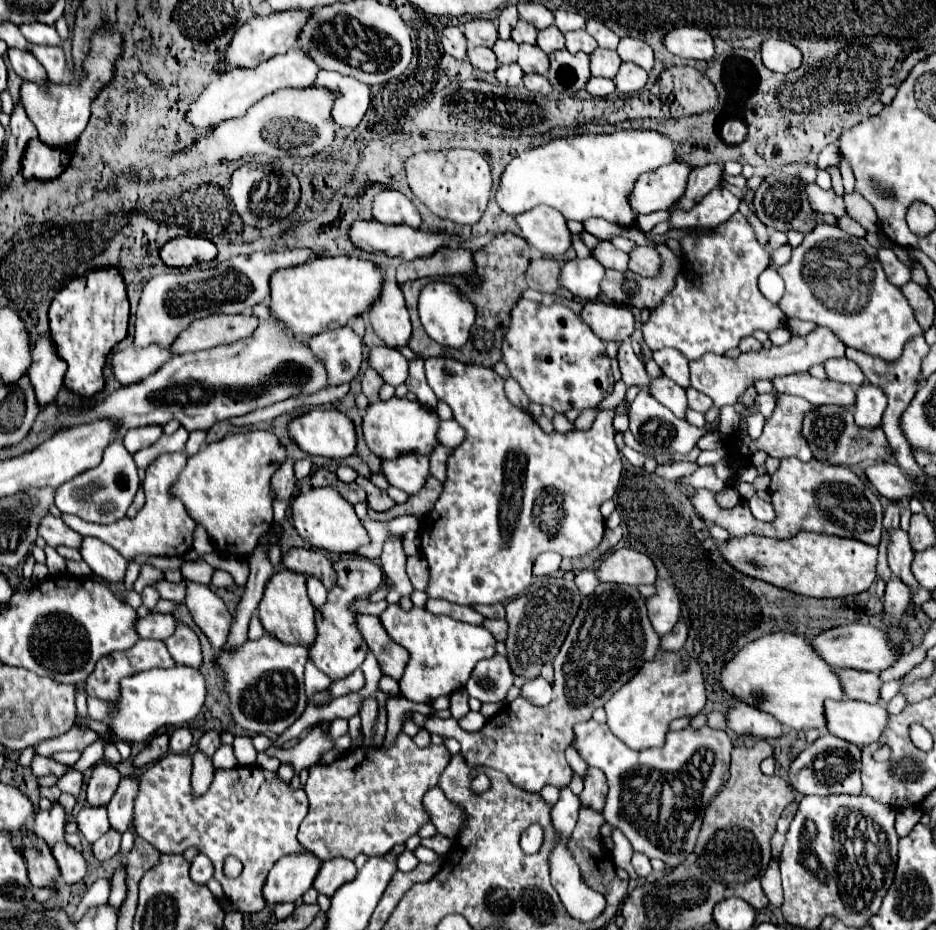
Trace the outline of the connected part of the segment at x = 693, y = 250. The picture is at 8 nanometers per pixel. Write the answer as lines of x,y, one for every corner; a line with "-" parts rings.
741,212
707,234
683,236
679,244
683,272
677,274
675,288
661,300
643,326
645,344
651,350
673,348
687,360
699,360
705,352
725,354
737,348
739,340
753,334
755,328
765,332
779,326
787,328
781,308
771,304
757,288
759,272
771,262
769,250
759,244
753,226

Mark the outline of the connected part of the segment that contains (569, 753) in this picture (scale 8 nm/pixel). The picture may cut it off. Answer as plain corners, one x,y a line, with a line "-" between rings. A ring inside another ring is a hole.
569,746
569,748
565,750
565,756
567,756
567,762
569,762
569,766
573,768
573,772
579,774
579,776
585,776
587,764
585,764
585,760
577,754
577,750
575,750
573,746

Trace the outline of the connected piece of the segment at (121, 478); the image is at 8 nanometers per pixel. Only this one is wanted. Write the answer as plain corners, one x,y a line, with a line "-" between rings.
111,442
103,450
103,458
101,458
99,466
77,474
73,480
69,480
61,488
57,488
55,506
61,512
81,516
87,522
113,524
125,516
137,490
139,490
139,476
137,476
137,466
133,462
133,456
125,450
125,446
121,442

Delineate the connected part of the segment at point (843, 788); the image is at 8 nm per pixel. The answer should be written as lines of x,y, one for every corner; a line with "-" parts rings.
821,734
811,746
807,746
789,768
789,784
799,794
861,794
861,748
833,736

